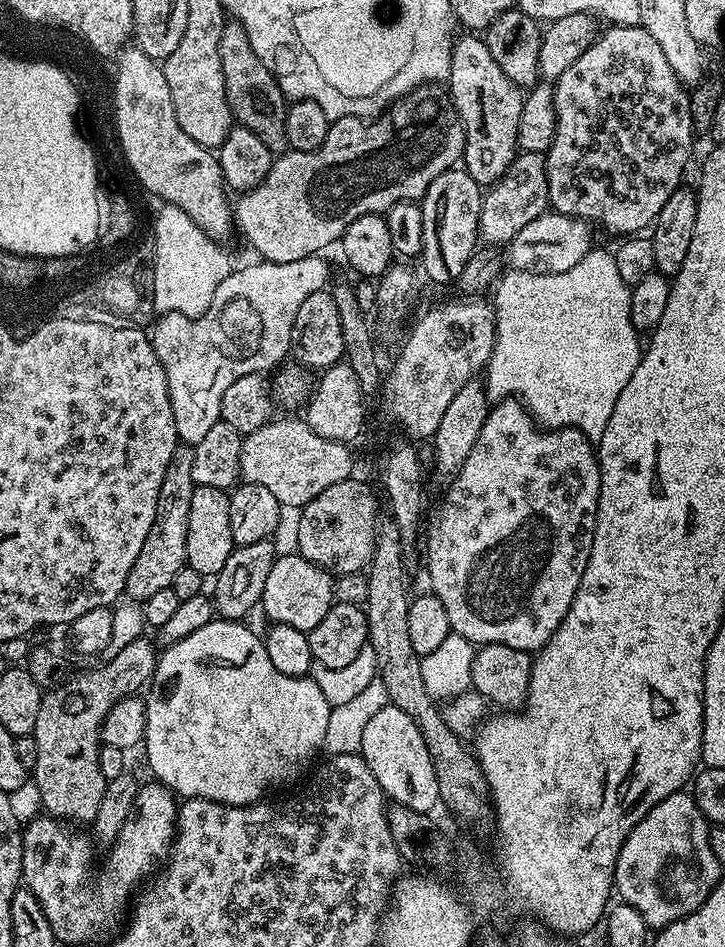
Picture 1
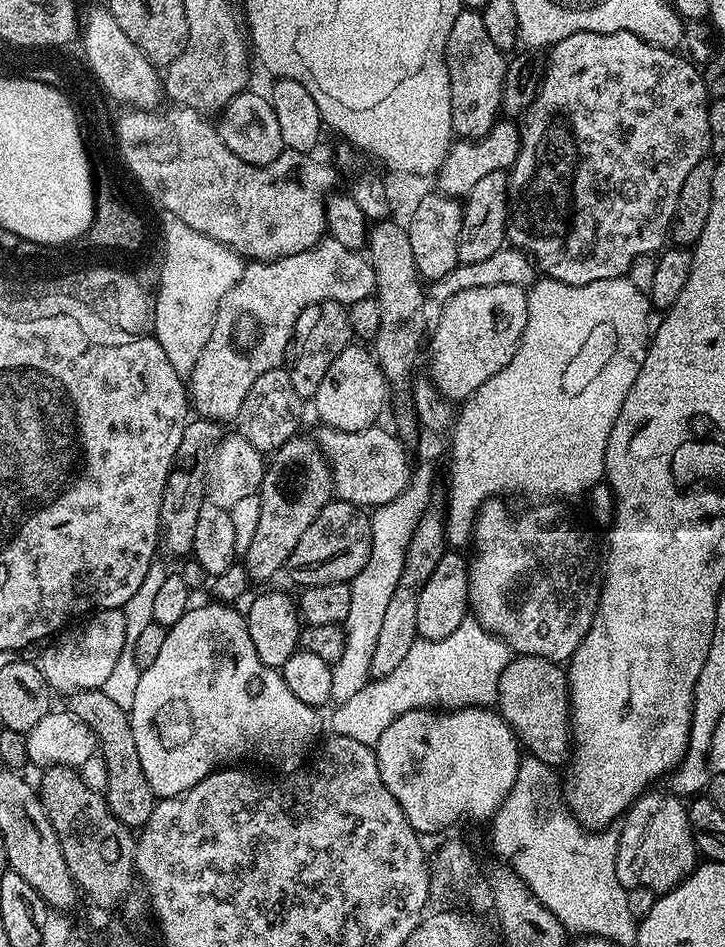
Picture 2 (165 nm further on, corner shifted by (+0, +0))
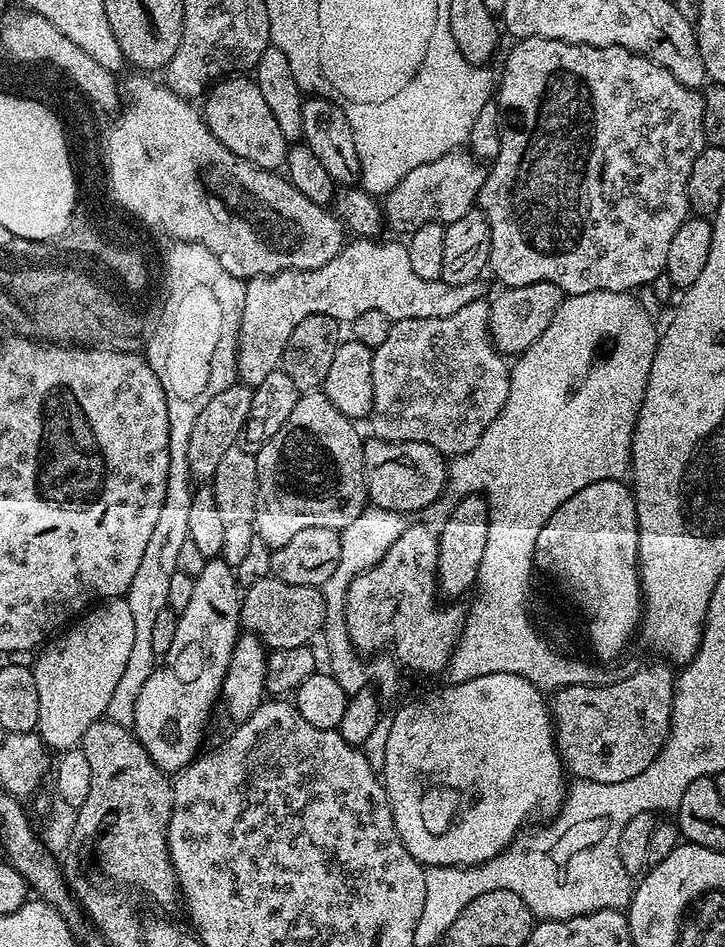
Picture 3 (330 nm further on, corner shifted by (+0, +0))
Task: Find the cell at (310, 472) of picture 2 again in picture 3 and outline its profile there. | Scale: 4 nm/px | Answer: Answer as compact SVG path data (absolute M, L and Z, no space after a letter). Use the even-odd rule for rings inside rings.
M323 390L305 392L294 406L290 418L286 418L282 430L274 434L255 453L258 470L258 490L256 491L255 535L275 550L286 546L294 534L306 530L310 526L326 526L341 529L350 526L362 510L369 507L368 487L366 486L366 466L364 465L365 437L360 436L357 425L330 398L326 398Z

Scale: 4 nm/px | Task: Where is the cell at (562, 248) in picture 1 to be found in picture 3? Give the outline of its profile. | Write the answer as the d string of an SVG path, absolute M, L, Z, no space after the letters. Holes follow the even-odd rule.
M356 238L345 243L344 249L334 258L330 258L330 262L314 270L279 272L273 276L256 276L247 281L244 286L246 302L242 310L236 358L239 379L249 386L255 386L266 379L266 374L277 371L281 367L280 359L286 350L286 342L290 342L290 334L294 334L294 326L298 326L298 322L302 322L302 318L310 314L326 314L337 322L351 322L366 310L382 310L382 314L386 314L394 322L433 320L458 314L462 306L470 306L472 300L481 299L485 295L479 279L470 281L468 285L448 285L441 279L418 278L418 274L414 274L414 269L410 267L407 243L383 244L382 241L380 238Z

